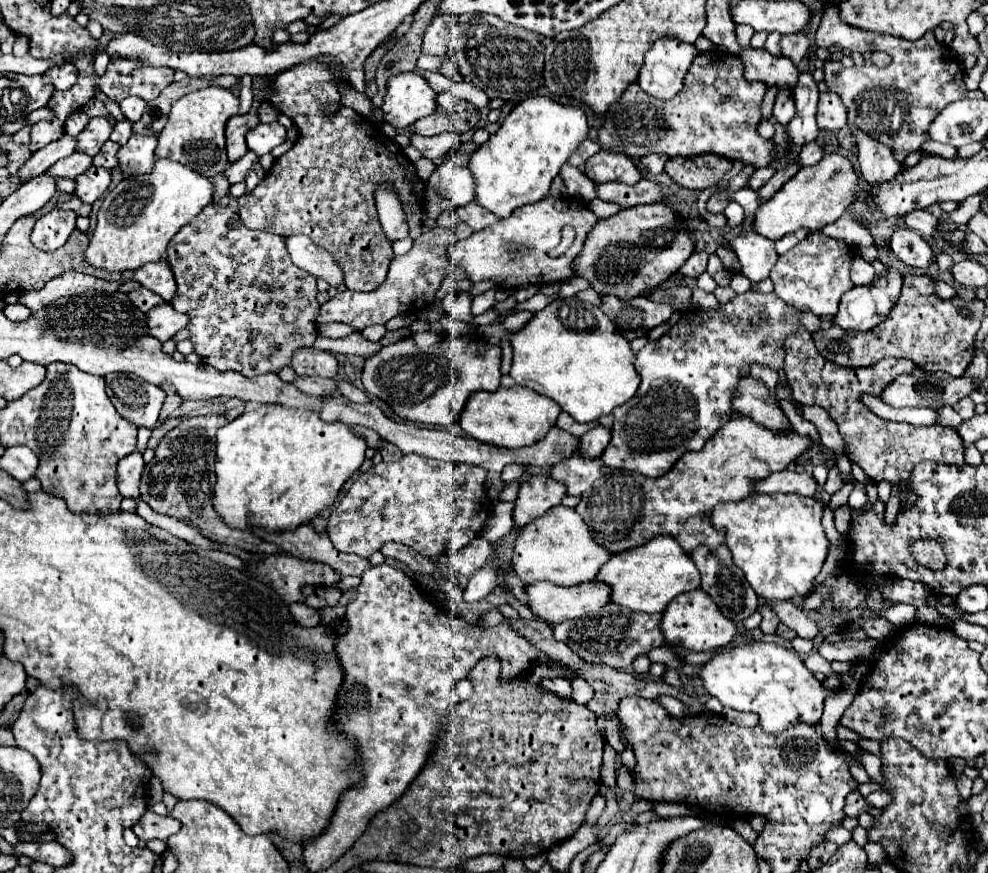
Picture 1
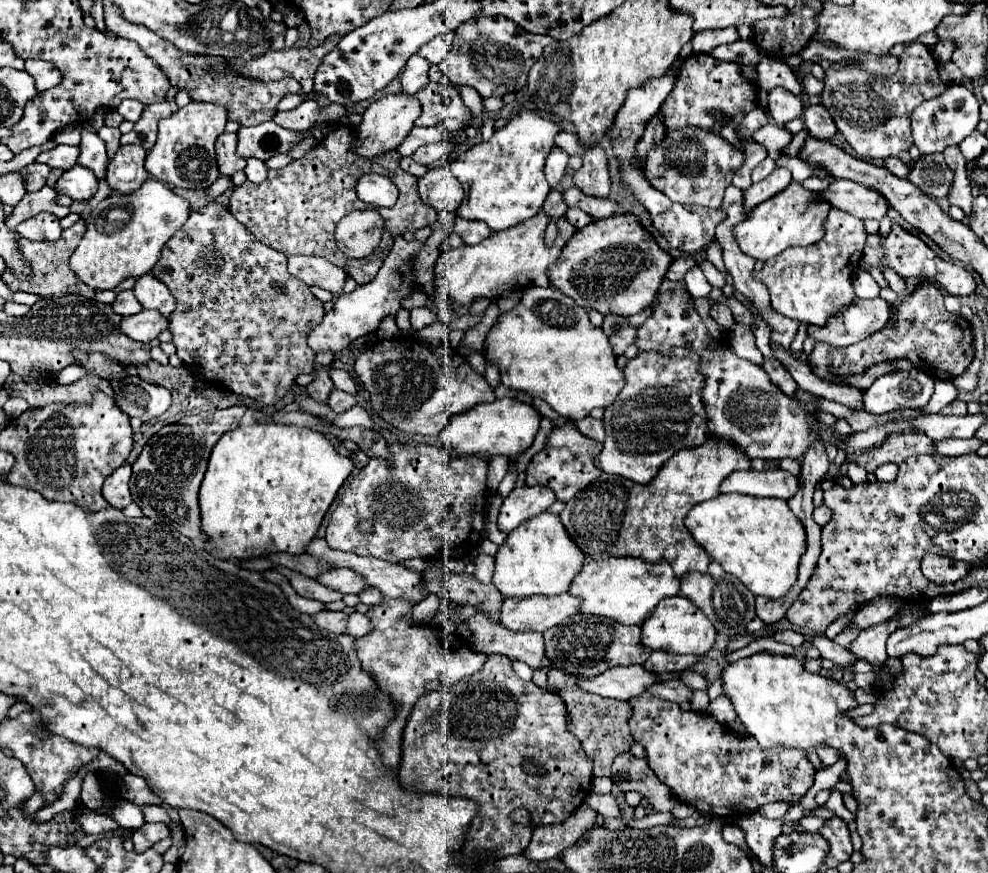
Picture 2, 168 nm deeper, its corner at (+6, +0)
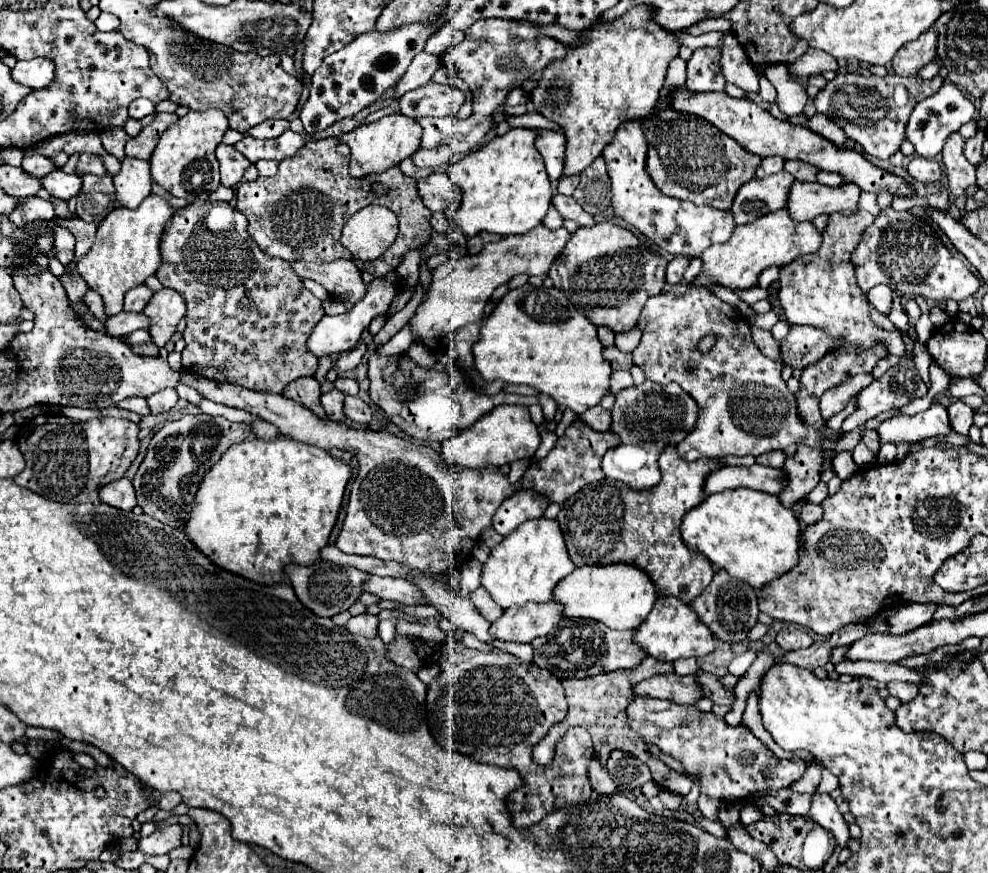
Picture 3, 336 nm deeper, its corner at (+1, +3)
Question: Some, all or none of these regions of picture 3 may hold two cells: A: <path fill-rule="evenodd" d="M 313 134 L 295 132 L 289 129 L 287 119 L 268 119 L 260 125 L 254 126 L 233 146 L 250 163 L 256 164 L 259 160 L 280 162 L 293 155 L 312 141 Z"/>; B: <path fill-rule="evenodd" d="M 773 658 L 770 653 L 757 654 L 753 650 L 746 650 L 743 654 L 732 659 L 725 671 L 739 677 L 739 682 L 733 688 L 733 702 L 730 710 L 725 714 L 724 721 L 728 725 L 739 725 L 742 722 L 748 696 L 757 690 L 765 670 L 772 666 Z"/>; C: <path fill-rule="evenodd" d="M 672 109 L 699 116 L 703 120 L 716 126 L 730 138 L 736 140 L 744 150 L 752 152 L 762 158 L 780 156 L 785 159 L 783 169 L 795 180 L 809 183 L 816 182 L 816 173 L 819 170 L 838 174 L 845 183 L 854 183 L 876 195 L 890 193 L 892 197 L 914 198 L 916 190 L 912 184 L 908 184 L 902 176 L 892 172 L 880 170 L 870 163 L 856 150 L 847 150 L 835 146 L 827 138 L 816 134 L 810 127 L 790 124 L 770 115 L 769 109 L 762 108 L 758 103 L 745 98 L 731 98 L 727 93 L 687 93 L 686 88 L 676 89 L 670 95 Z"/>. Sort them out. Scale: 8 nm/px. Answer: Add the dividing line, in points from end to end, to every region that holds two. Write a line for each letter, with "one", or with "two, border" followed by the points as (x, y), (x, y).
A: two, border (288, 129), (271, 138), (261, 138), (247, 134)
B: two, border (757, 654), (749, 666), (741, 677)
C: two, border (785, 160), (789, 158), (800, 159), (819, 169)

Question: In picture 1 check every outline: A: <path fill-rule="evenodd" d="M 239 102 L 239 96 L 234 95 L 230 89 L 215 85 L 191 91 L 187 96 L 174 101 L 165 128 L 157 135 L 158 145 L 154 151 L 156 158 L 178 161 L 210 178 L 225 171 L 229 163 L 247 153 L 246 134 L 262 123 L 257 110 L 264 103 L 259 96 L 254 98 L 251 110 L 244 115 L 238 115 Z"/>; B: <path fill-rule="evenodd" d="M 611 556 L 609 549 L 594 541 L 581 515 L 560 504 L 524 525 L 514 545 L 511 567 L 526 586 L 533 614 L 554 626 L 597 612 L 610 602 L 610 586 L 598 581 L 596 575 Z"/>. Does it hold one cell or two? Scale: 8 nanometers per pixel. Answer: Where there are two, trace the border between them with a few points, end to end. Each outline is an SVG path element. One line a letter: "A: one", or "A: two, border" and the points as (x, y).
A: two, border (237, 115), (233, 114), (225, 123), (225, 153), (229, 162)
B: two, border (595, 578), (570, 585), (555, 584), (548, 580), (541, 580), (526, 586)

